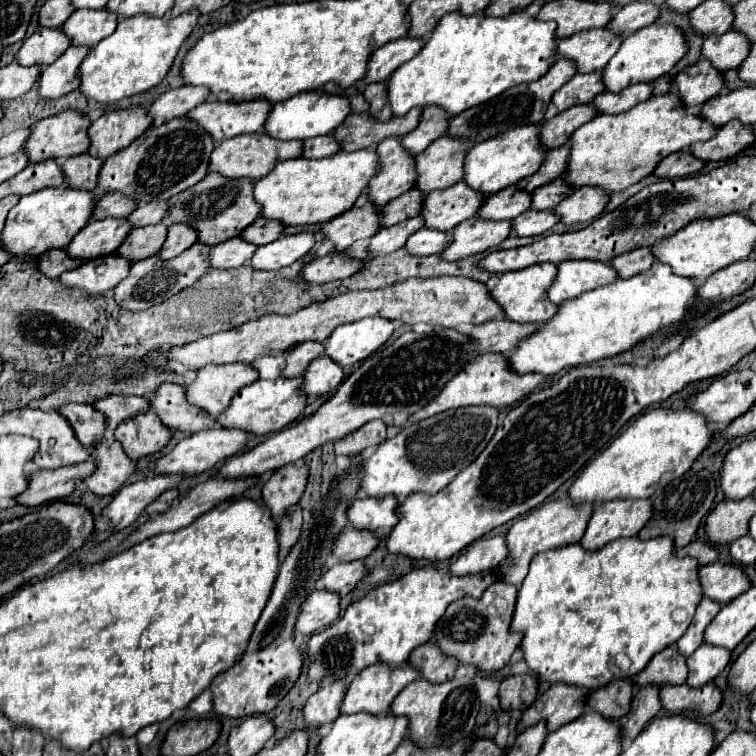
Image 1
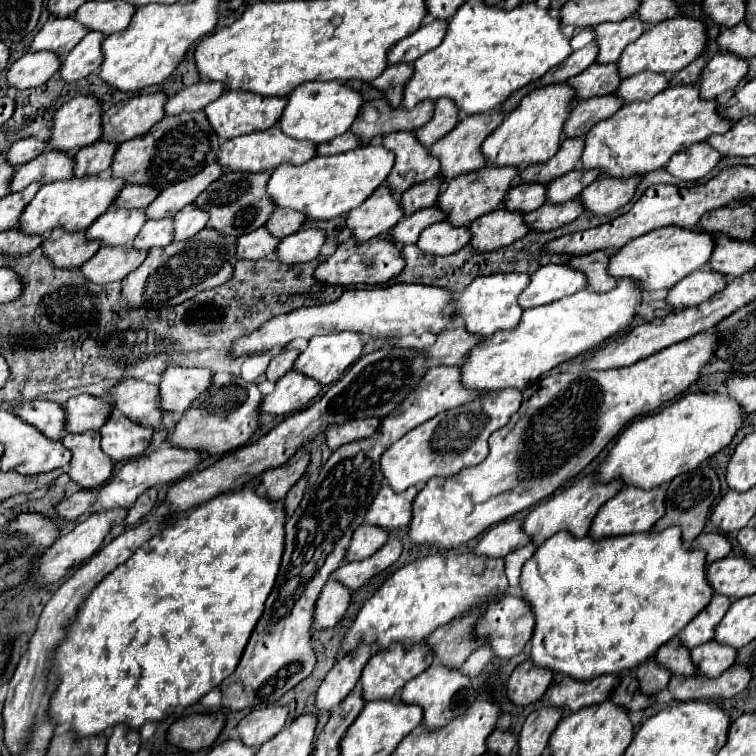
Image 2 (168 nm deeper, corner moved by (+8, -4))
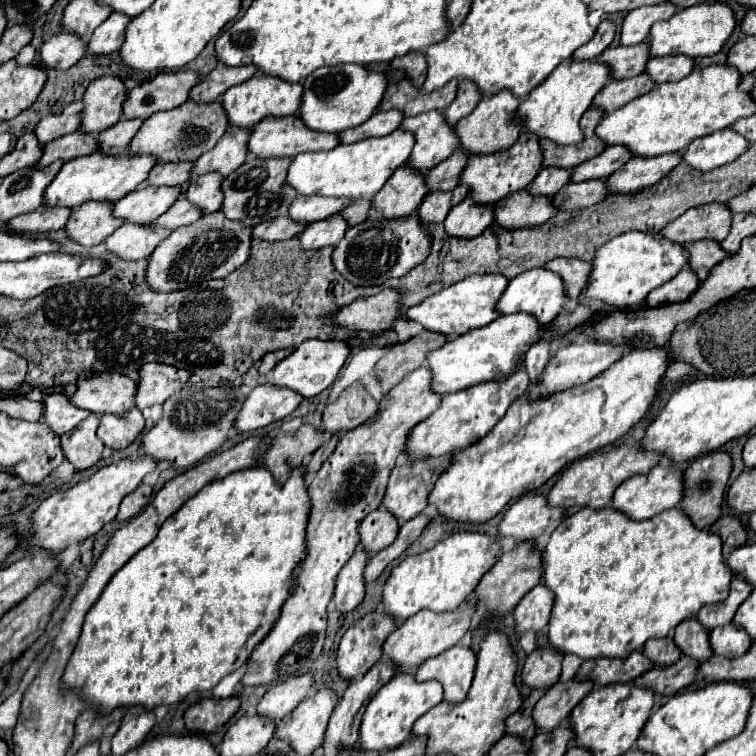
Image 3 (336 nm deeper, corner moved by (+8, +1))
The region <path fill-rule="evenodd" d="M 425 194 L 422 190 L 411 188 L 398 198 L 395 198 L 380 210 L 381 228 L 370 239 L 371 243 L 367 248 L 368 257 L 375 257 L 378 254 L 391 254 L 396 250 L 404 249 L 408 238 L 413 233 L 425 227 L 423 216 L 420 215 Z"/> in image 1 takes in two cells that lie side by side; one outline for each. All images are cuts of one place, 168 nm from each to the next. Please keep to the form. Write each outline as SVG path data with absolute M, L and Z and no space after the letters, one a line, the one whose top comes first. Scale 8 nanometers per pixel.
M411 188L395 198L380 210L381 227L395 226L420 215L425 194L422 190Z
M421 215L395 224L395 226L381 227L370 238L371 243L366 250L368 257L375 257L378 254L391 254L396 250L404 249L408 238L423 227L425 227L425 222Z

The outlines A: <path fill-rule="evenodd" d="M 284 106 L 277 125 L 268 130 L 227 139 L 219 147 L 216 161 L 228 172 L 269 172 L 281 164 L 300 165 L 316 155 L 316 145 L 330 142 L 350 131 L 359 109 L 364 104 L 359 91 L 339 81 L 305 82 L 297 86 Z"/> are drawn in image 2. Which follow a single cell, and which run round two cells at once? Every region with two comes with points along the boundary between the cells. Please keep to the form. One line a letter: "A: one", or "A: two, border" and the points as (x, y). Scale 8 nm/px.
A: two, border (276, 126), (287, 136), (295, 139), (307, 139), (316, 144)

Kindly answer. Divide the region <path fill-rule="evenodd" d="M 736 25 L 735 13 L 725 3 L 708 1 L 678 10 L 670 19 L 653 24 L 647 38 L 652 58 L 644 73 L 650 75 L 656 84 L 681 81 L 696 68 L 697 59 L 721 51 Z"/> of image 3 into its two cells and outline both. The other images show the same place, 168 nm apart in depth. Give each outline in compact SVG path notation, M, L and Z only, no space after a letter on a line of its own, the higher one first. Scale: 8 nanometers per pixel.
M704 2L674 13L670 19L653 24L647 38L652 57L684 55L693 59L713 56L721 51L736 28L733 9L721 2Z
M684 55L652 57L647 62L645 74L658 83L677 82L690 75L696 68L696 59Z

